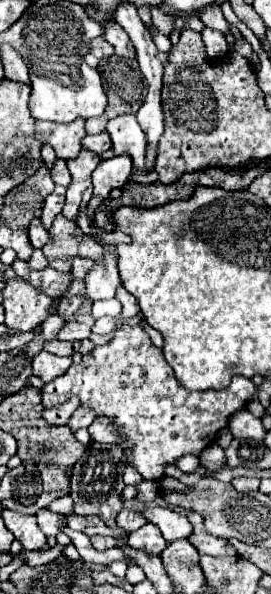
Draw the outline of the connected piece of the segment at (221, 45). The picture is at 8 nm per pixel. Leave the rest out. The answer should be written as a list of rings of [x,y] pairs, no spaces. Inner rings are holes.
[[[204,27],[200,33],[202,33],[202,41],[206,45],[208,57],[224,57],[228,53],[228,43],[222,33],[208,29],[208,27]]]

